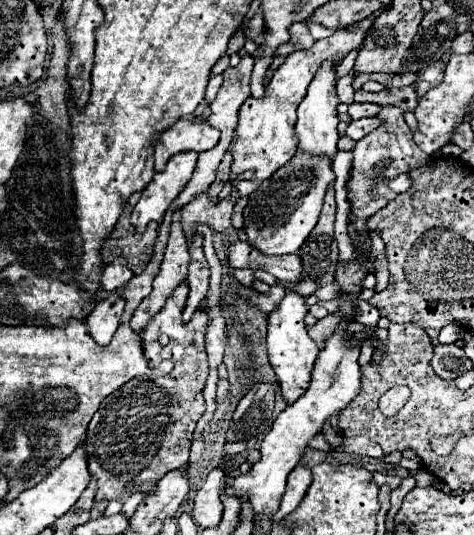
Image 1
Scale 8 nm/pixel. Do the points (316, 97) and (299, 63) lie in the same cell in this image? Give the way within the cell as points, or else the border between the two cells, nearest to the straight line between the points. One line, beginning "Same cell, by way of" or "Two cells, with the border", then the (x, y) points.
Two cells, with the border (298, 153), (295, 138), (298, 107), (304, 100), (308, 87), (318, 69), (329, 60), (332, 60), (336, 65)

